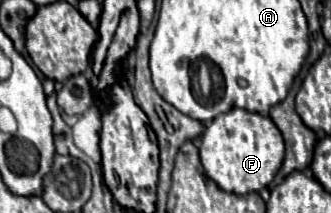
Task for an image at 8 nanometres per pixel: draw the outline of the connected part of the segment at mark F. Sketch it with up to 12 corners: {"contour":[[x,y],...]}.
{"contour":[[247,109],[215,117],[201,163],[223,191],[267,187],[283,137]]}

